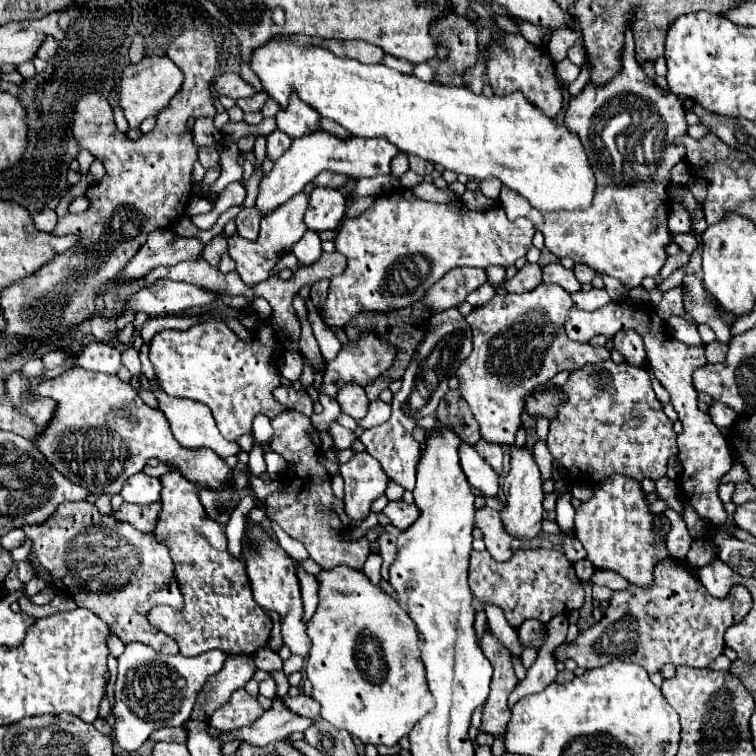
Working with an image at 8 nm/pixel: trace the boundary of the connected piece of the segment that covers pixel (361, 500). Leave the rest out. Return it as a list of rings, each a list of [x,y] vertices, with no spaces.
[[[369,452],[355,454],[339,470],[345,480],[345,510],[351,518],[361,520],[367,516],[371,502],[385,492],[387,474]]]

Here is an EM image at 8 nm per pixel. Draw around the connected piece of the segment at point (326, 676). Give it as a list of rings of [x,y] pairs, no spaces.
[[[333,568],[333,570],[321,570],[317,574],[319,580],[319,606],[315,610],[315,614],[311,616],[311,620],[307,622],[307,636],[311,638],[313,646],[311,652],[307,656],[305,662],[305,672],[307,678],[313,684],[311,690],[311,698],[317,700],[321,704],[321,718],[331,722],[335,728],[339,730],[347,730],[351,736],[359,738],[363,744],[373,744],[373,746],[395,746],[403,736],[407,736],[411,732],[411,728],[415,726],[415,722],[419,718],[423,718],[429,710],[431,710],[431,694],[427,692],[427,684],[425,684],[425,666],[421,660],[421,652],[419,652],[419,632],[415,628],[415,622],[407,616],[407,612],[397,604],[395,598],[391,598],[389,594],[385,594],[381,588],[373,586],[367,576],[363,572],[355,572],[351,568]]]

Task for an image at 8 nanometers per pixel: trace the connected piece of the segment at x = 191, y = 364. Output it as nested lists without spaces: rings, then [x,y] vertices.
[[[223,320],[201,322],[191,326],[189,330],[163,330],[155,334],[149,346],[149,358],[155,366],[155,374],[163,390],[169,396],[189,398],[207,404],[213,412],[219,432],[227,440],[235,440],[241,434],[251,434],[251,422],[259,412],[269,418],[275,418],[279,412],[285,410],[285,406],[281,406],[271,394],[273,388],[279,386],[279,374],[271,364],[273,350],[261,346],[257,340],[253,340],[253,344],[245,344]]]

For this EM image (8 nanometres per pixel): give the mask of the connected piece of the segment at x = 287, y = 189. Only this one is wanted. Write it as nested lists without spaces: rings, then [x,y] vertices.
[[[325,130],[311,132],[307,136],[295,138],[293,144],[289,146],[289,150],[275,162],[273,170],[261,180],[255,206],[261,210],[263,216],[273,212],[277,206],[287,202],[291,196],[299,194],[323,170],[329,170],[329,172],[335,172],[335,174],[341,174],[347,178],[355,178],[355,180],[389,174],[391,172],[389,164],[397,154],[399,154],[399,148],[395,148],[387,140],[379,140],[379,138],[365,140],[365,138],[357,138],[357,136],[339,138]]]

